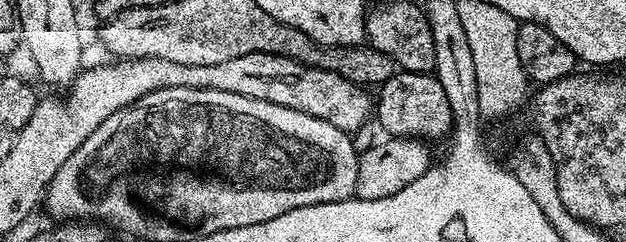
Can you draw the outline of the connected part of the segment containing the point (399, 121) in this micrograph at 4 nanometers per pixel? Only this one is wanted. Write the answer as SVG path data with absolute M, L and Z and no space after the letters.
M396 73L389 82L379 87L374 114L377 119L380 117L384 125L383 133L393 138L447 139L452 132L450 100L446 100L446 92L442 92L442 84L436 79L435 73Z

